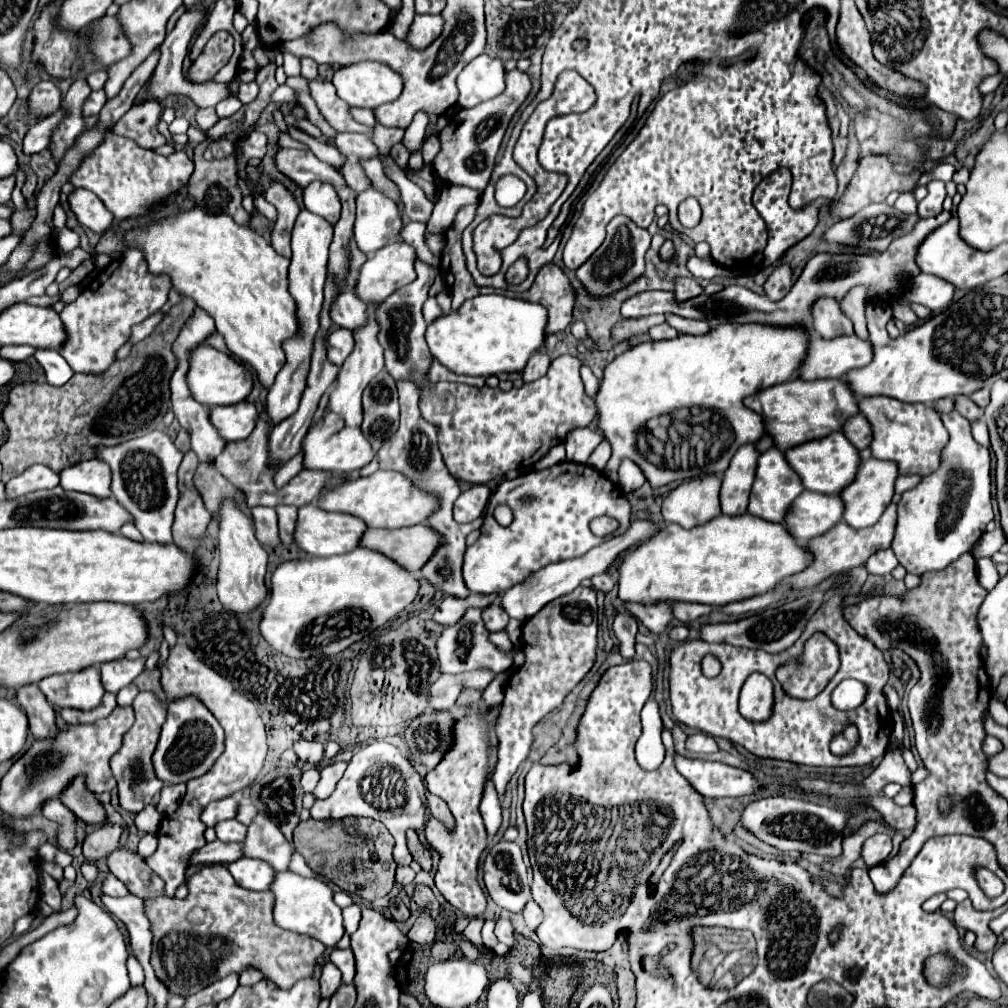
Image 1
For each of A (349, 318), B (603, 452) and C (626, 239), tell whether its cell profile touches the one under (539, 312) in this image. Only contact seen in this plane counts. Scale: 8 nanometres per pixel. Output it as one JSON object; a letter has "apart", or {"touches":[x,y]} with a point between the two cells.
{"A":"apart","B":"apart","C":"apart"}

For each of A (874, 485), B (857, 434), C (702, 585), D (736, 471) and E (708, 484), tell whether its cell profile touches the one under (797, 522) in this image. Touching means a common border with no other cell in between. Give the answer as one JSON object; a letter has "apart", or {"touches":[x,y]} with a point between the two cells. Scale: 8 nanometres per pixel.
{"A":{"touches":[843,506]},"B":"apart","C":{"touches":[790,534]},"D":"apart","E":"apart"}

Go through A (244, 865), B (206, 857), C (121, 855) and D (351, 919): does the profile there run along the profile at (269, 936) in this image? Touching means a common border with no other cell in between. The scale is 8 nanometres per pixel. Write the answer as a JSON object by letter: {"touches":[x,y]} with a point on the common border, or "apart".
{"A":{"touches":[241,885]},"B":{"touches":[214,863]},"C":{"touches":[153,897]},"D":"apart"}

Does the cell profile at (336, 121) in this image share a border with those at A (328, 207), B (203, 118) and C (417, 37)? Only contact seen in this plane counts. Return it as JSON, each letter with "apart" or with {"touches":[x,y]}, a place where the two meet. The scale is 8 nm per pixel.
{"A":"apart","B":"apart","C":"apart"}

